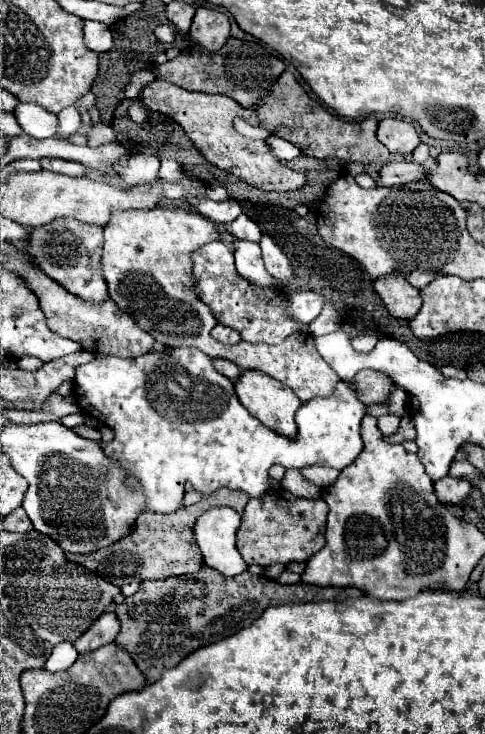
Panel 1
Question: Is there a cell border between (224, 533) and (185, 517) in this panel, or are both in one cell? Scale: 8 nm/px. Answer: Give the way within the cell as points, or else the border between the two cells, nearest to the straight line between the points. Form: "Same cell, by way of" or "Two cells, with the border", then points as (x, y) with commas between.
Two cells, with the border (203, 564), (203, 556), (194, 536), (196, 520), (201, 515), (205, 515), (208, 510), (219, 509), (219, 507), (234, 509), (241, 515)

